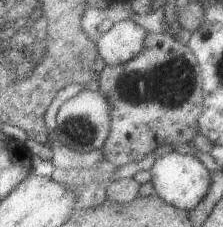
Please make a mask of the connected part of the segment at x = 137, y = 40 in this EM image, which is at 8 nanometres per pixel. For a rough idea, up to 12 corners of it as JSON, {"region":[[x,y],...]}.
{"region":[[134,20],[116,22],[99,48],[110,65],[144,53],[149,29]]}

